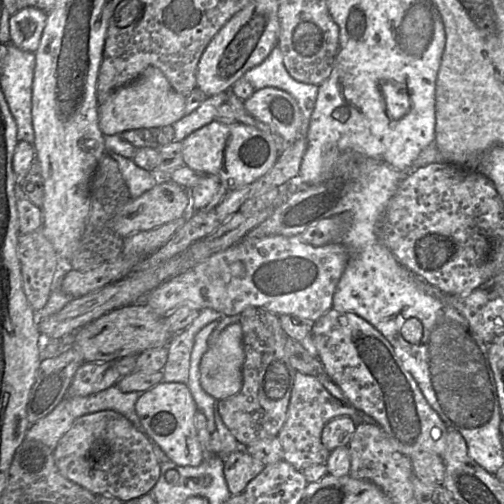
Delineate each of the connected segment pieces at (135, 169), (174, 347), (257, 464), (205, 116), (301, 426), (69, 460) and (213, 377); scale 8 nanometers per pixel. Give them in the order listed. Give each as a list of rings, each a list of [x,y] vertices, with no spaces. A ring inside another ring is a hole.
[[[115,152],[107,153],[117,161],[120,172],[128,186],[130,198],[138,198],[160,181],[155,172],[138,167],[133,159],[123,157]]]
[[[211,308],[202,309],[197,318],[184,330],[174,334],[169,340],[168,357],[163,369],[164,382],[180,382],[188,385],[190,358],[195,336],[207,324],[223,315]]]
[[[246,450],[231,453],[224,464],[224,476],[232,495],[244,493],[248,483],[264,468],[265,464]]]
[[[228,91],[209,96],[197,109],[176,121],[172,125],[174,141],[182,141],[194,131],[214,121],[217,109],[227,102],[227,98]]]
[[[297,371],[287,419],[278,434],[284,452],[283,460],[299,471],[314,464],[325,464],[331,453],[321,441],[325,424],[335,417],[347,415],[358,425],[364,422],[360,413],[363,412],[354,407],[327,374],[313,376]]]
[[[114,410],[76,419],[59,440],[53,457],[59,472],[68,480],[95,495],[112,495],[123,502],[151,492],[160,476],[160,463],[149,437]]]
[[[237,322],[227,326],[203,355],[200,383],[216,400],[226,399],[241,390],[244,353],[242,326]]]

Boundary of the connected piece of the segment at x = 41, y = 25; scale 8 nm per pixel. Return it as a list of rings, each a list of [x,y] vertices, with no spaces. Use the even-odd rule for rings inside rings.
[[[26,7],[10,16],[10,42],[22,51],[35,53],[46,26],[48,13],[36,7]]]

